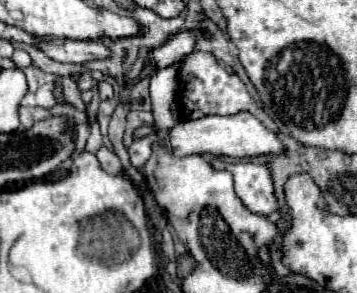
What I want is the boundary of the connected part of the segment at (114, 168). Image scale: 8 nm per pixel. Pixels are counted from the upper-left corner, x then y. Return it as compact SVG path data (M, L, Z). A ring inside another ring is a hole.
M100 147L98 153L96 153L96 157L98 157L102 169L108 171L110 175L118 175L122 171L122 163L120 163L118 155L114 151L110 151L108 147Z

